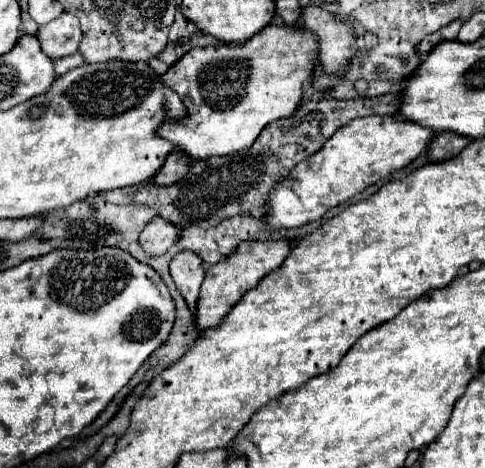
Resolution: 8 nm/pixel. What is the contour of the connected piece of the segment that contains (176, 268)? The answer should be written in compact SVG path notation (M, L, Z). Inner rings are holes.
M181 251L171 259L171 277L185 297L191 313L195 315L197 311L197 297L199 297L199 287L203 283L203 261L197 253L191 251Z

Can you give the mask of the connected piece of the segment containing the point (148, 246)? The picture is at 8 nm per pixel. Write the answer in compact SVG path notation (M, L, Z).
M157 215L143 229L143 233L141 233L141 247L149 255L157 257L157 255L163 255L171 245L175 245L179 237L181 237L181 229L175 227L171 221L167 221L167 219Z

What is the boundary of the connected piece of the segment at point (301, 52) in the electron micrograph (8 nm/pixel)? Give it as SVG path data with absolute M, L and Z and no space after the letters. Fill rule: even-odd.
M267 25L251 39L243 43L225 43L217 47L193 47L187 57L181 57L161 79L173 91L179 93L189 115L179 121L165 121L159 129L161 137L173 141L189 157L193 159L207 159L213 155L229 155L235 151L249 149L265 125L271 121L291 117L301 103L303 97L303 83L311 81L315 67L319 65L319 39L313 31L289 25Z

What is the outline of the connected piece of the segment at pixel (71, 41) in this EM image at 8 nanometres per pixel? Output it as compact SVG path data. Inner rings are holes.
M63 13L61 17L49 21L47 25L41 25L37 31L37 39L41 43L41 49L51 59L61 59L79 49L81 41L81 27L77 17L71 13Z

